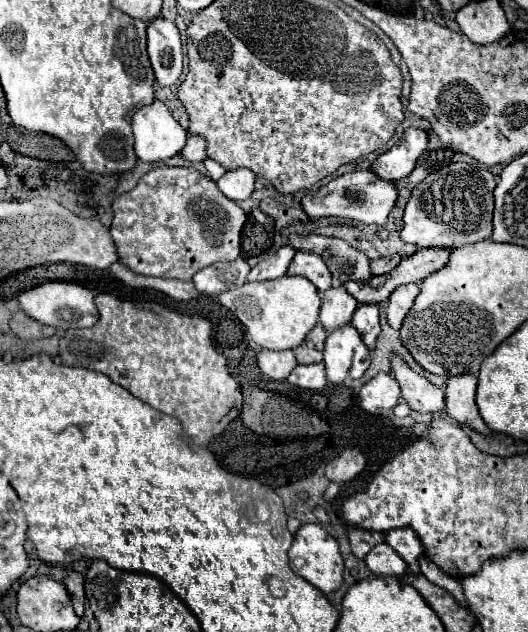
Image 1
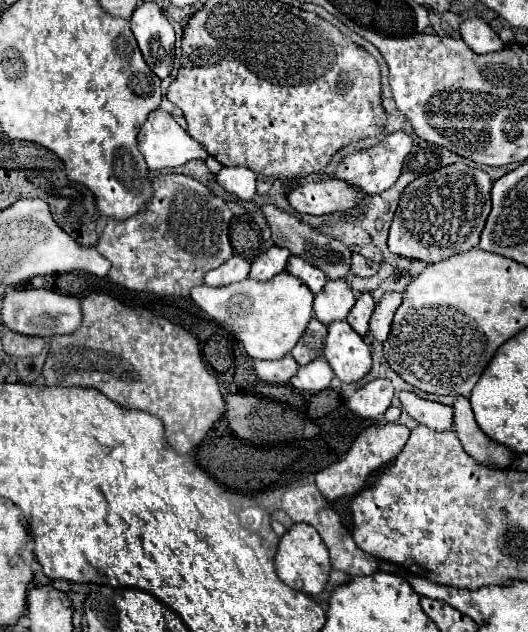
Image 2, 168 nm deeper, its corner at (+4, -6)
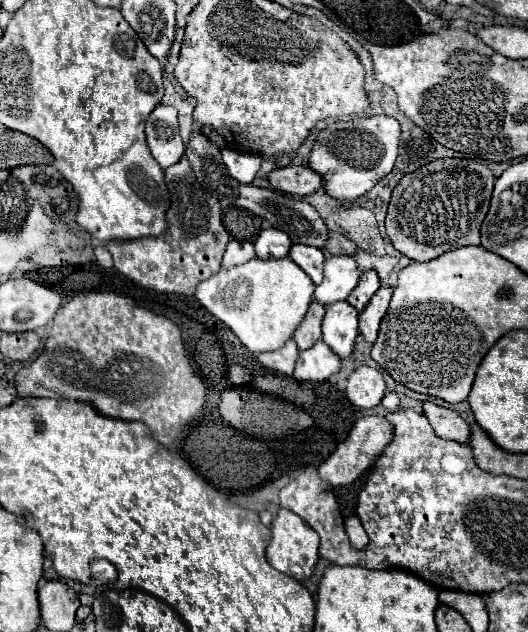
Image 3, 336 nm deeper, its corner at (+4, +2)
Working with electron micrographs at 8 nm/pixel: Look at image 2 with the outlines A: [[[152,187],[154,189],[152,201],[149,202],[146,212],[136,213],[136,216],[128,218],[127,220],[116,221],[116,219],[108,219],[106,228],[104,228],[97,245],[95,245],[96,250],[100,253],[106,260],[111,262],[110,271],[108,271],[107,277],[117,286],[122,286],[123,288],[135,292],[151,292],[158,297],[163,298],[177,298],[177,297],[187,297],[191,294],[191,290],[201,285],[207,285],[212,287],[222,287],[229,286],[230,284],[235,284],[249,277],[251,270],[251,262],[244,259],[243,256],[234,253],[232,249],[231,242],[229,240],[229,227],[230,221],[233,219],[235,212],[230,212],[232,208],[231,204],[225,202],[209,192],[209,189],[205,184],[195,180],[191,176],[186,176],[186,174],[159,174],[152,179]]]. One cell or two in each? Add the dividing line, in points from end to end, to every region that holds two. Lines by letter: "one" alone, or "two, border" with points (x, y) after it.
A: two, border (234, 254), (219, 266), (211, 269), (203, 277), (204, 284)

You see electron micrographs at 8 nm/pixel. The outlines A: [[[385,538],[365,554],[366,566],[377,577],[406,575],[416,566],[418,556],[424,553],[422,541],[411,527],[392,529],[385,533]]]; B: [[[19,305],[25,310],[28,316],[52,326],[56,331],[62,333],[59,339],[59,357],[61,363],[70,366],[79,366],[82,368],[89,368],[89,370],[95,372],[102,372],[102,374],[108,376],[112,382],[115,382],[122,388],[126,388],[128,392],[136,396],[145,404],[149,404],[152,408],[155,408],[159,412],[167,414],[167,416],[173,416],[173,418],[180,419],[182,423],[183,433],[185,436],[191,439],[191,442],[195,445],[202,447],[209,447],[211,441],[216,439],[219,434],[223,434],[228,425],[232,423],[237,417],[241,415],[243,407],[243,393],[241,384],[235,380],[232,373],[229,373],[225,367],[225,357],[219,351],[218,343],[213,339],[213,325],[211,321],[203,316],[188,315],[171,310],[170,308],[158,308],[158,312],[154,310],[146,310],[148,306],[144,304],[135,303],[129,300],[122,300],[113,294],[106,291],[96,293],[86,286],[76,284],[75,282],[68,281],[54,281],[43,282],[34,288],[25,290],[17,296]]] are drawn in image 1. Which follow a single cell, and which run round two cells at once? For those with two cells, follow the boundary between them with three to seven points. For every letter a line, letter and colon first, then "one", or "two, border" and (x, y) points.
A: two, border (385, 540), (398, 554), (410, 567)
B: two, border (96, 293), (93, 303), (99, 314), (97, 320), (89, 327), (68, 328), (61, 332)

